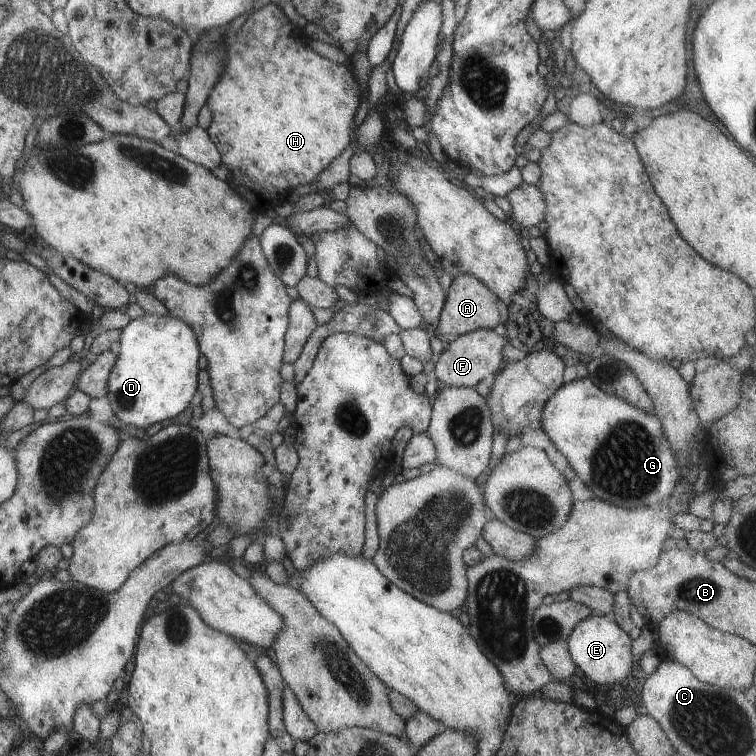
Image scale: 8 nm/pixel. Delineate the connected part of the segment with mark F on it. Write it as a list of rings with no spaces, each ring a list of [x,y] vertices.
[[[476,329],[450,341],[448,348],[437,356],[432,378],[442,380],[448,387],[476,387],[479,380],[499,372],[504,366],[502,349],[506,346],[505,335],[498,335],[494,329]]]

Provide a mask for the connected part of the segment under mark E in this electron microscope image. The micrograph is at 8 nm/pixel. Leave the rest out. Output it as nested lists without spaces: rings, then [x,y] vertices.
[[[591,614],[573,628],[566,641],[578,670],[596,684],[621,682],[633,672],[632,666],[636,661],[632,648],[633,639],[611,615]]]

